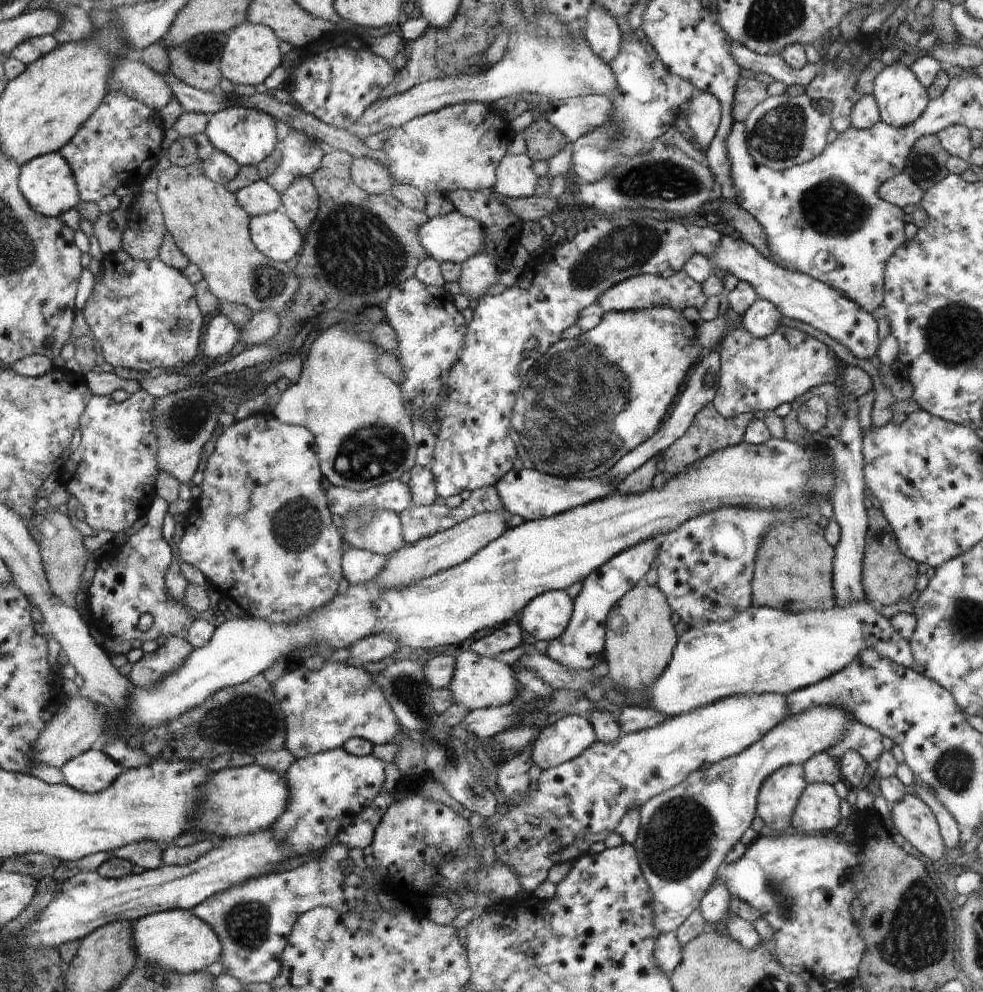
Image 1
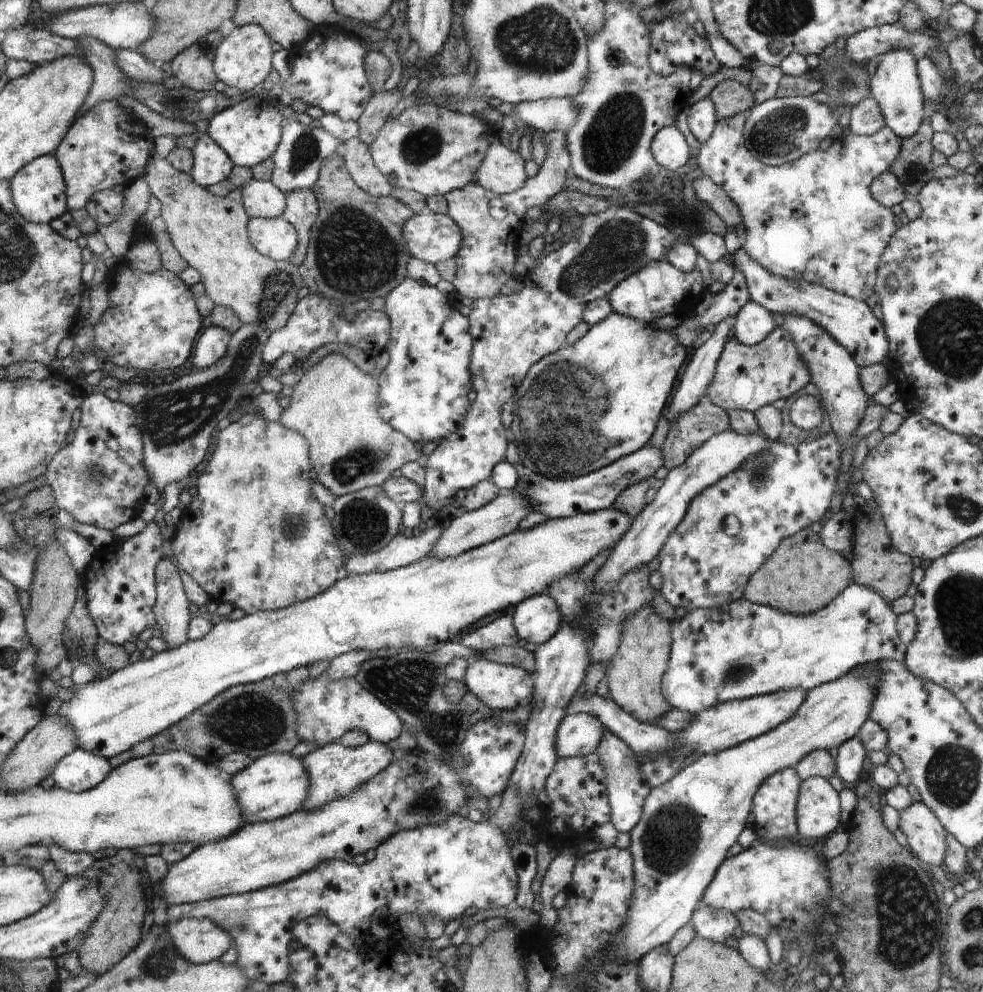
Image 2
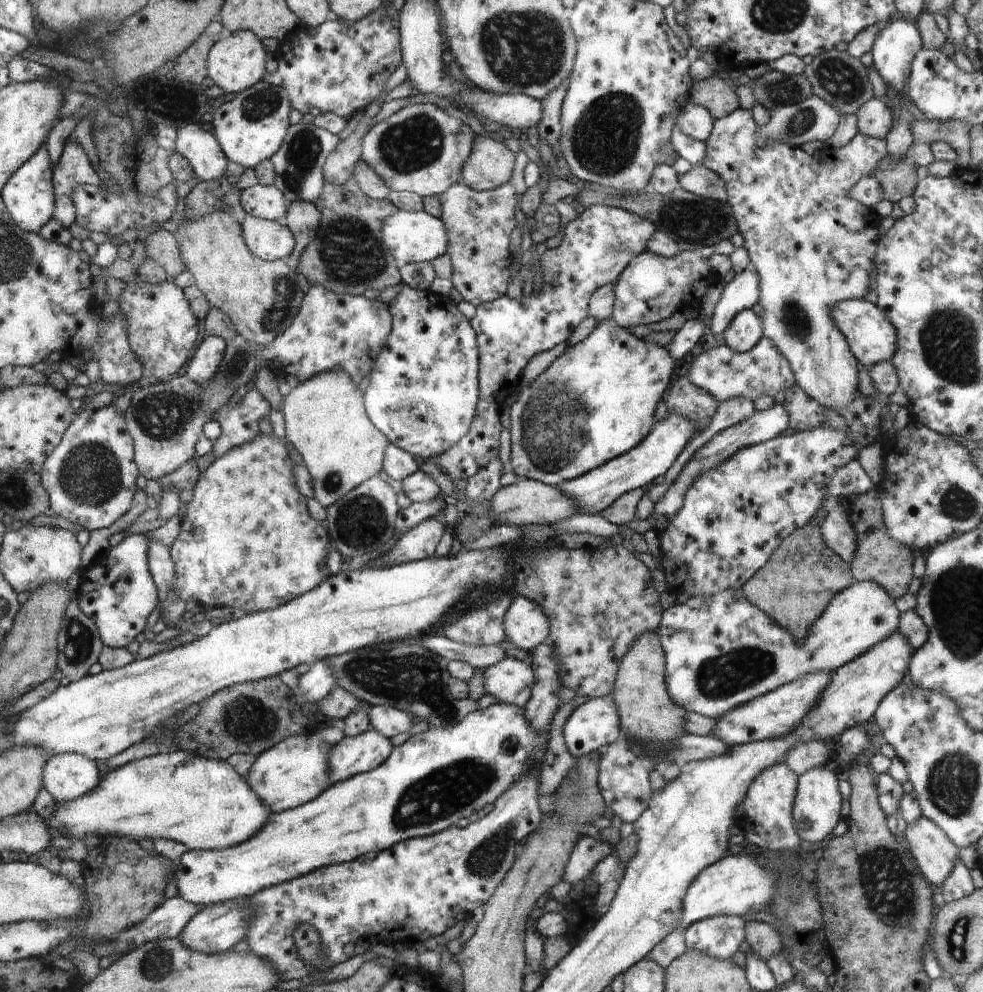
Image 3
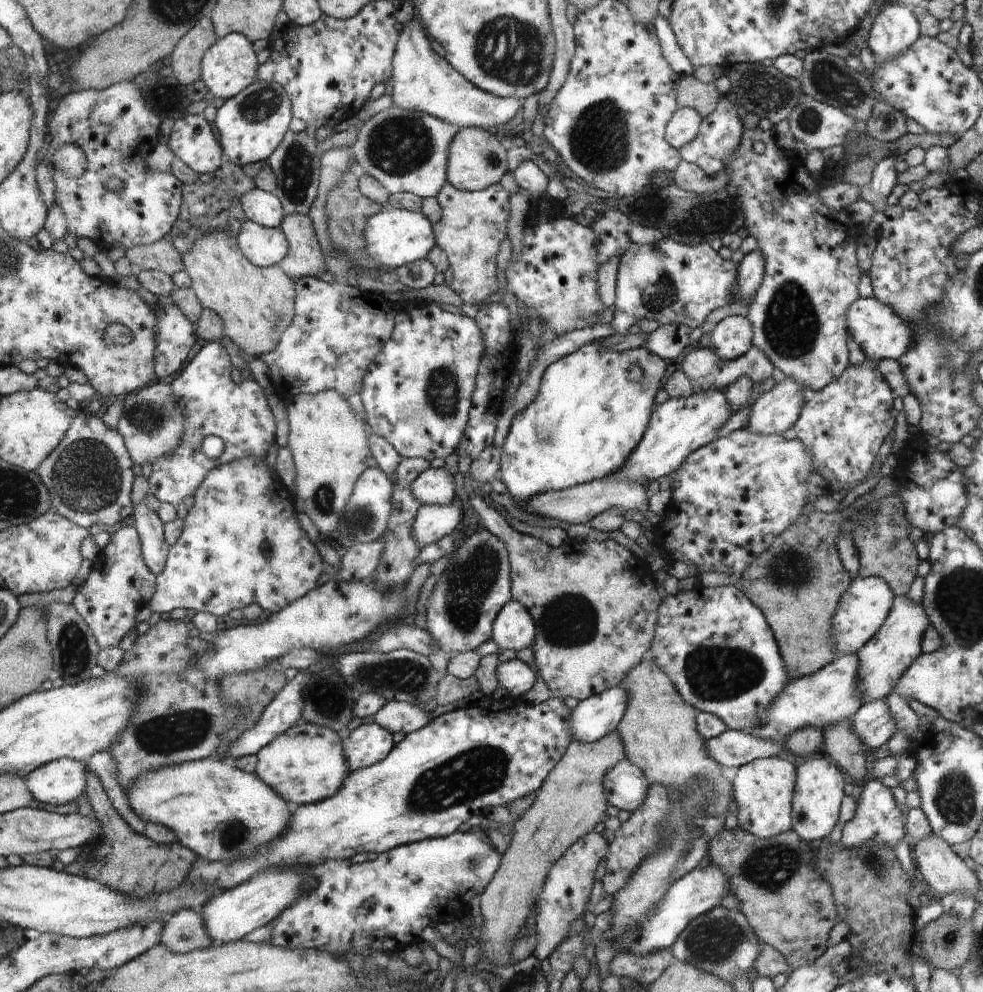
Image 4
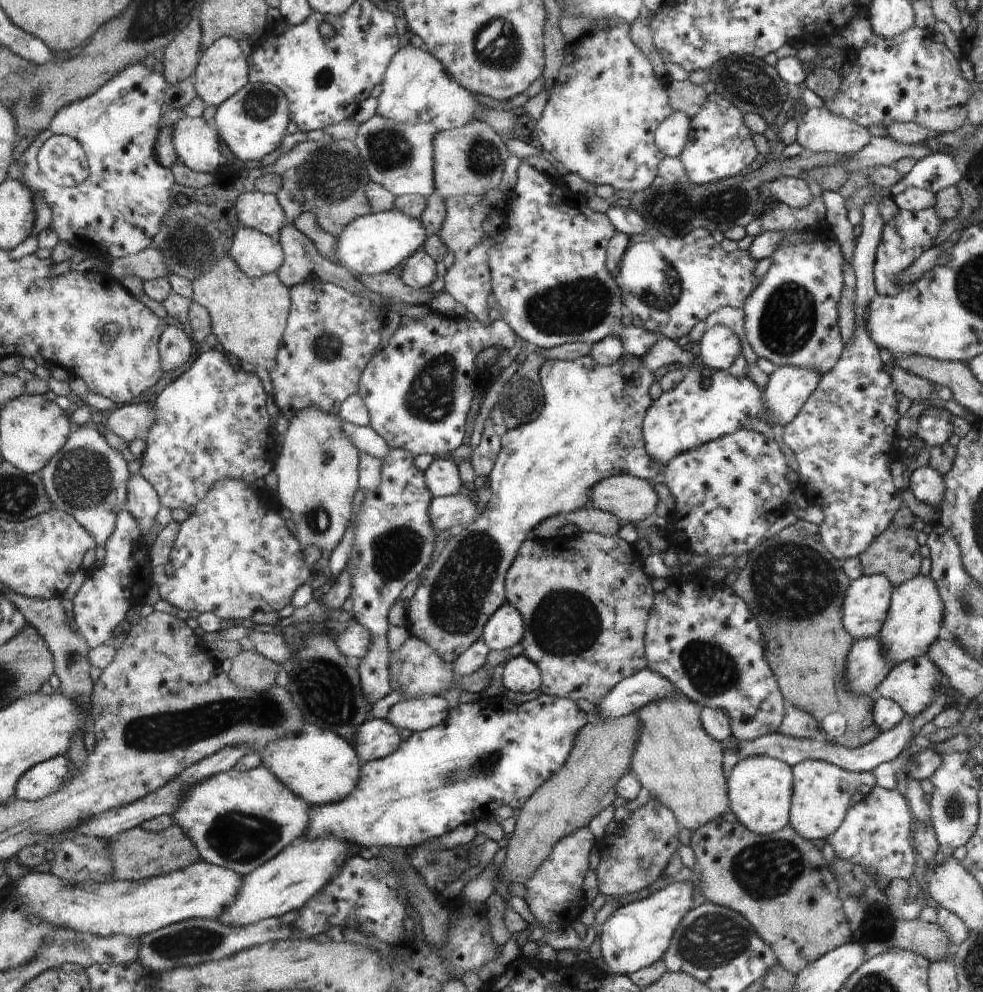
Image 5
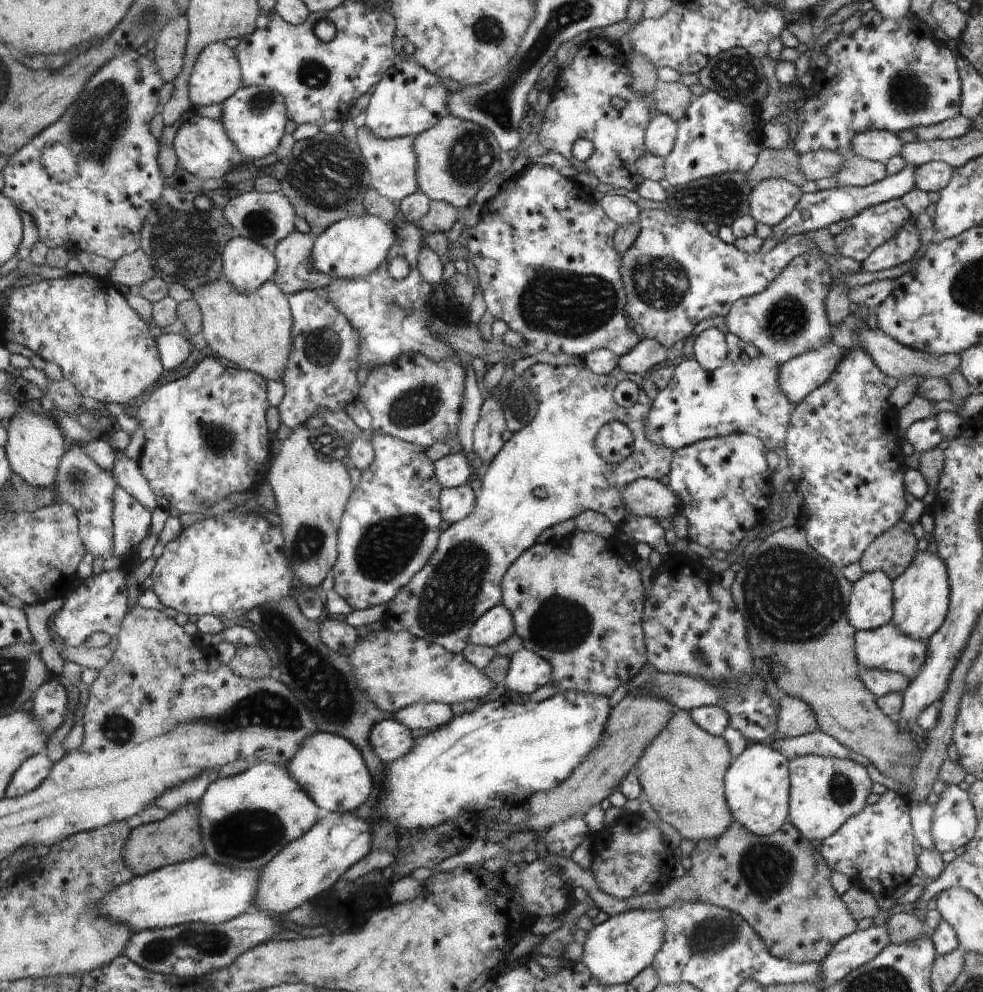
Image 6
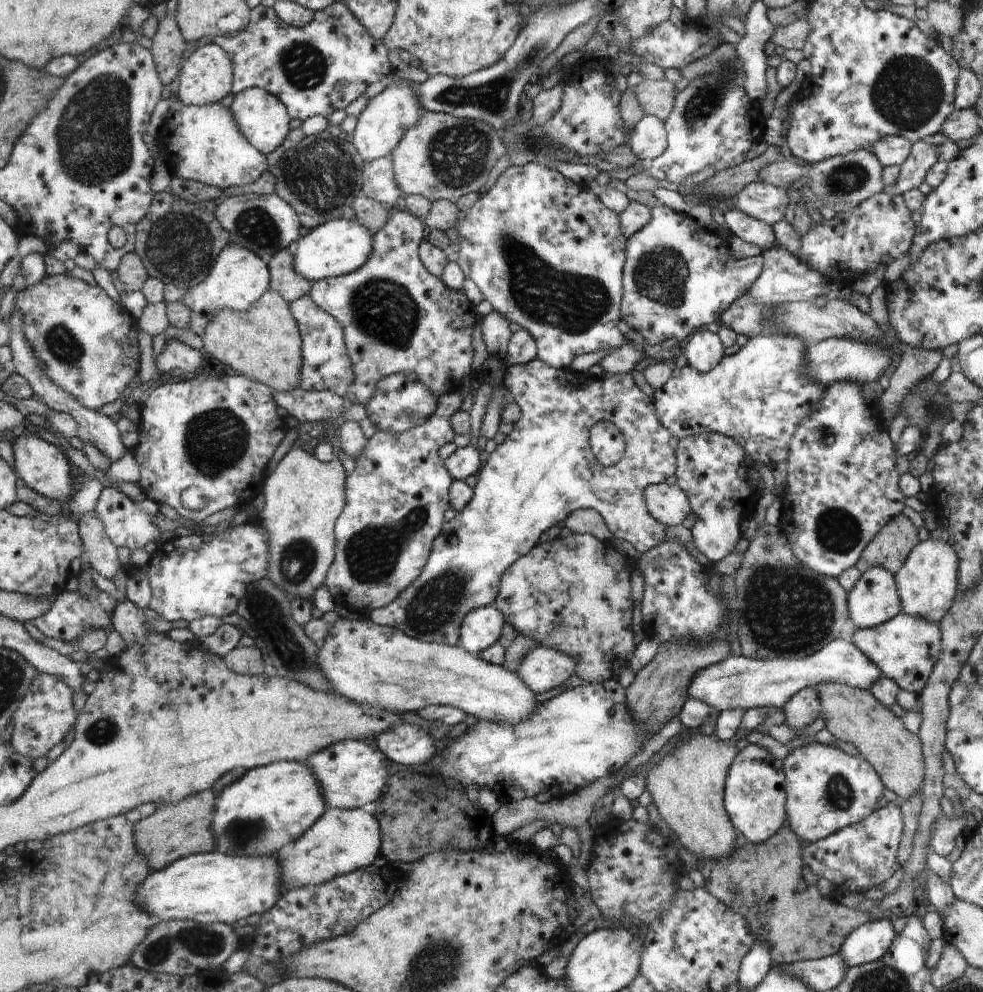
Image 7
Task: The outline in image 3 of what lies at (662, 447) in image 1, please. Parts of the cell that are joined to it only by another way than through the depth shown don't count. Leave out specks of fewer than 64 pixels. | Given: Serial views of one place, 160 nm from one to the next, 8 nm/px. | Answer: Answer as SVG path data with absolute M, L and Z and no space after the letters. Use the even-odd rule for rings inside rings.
M750 265L746 270L738 272L726 285L714 314L710 320L712 332L723 332L732 322L732 318L741 311L757 309L759 302L760 278L756 270Z

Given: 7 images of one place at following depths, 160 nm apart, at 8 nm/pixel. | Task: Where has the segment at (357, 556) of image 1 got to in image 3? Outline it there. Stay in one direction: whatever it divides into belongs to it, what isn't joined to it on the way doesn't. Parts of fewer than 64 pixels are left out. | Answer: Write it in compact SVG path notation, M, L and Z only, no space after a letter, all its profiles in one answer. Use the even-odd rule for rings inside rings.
M432 518L410 528L396 542L386 556L373 557L372 567L386 567L390 564L402 565L423 559L433 558L445 527Z

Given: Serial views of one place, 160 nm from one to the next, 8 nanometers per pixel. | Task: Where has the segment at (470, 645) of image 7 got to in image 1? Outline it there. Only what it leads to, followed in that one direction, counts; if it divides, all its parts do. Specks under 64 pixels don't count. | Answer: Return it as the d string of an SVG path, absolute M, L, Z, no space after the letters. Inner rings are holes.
M564 590L544 593L526 606L519 626L536 641L554 641L569 626L573 607L573 600Z

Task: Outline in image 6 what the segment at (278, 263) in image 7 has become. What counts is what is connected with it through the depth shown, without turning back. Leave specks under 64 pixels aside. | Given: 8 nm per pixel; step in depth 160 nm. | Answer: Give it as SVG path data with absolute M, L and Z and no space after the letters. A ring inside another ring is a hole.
M294 229L273 250L278 262L273 281L286 294L304 289L326 288L334 280L330 275L314 268L313 246L310 234Z

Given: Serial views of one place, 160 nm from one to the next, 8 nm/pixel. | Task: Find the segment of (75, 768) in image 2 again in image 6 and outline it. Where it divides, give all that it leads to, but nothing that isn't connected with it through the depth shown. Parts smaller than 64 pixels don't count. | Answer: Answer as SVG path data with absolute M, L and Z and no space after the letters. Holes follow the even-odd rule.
M45 753L33 755L17 770L12 784L9 786L8 797L21 797L32 793L34 789L46 782L54 764Z

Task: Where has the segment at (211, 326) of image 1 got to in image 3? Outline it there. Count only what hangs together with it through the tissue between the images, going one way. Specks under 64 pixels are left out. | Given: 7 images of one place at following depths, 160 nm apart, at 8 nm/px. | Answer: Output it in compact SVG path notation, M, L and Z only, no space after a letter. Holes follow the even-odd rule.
M206 335L202 344L198 346L198 350L194 352L194 358L187 363L188 366L184 376L188 376L188 380L202 386L210 378L214 378L218 369L221 368L227 348L224 339Z

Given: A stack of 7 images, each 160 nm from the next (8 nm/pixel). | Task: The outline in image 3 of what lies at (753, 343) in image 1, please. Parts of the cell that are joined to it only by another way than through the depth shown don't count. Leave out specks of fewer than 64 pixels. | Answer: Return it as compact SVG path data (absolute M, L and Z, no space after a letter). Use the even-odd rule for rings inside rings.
M763 337L754 348L747 352L734 352L728 346L710 348L696 358L689 358L685 376L691 384L708 392L718 403L742 396L754 401L762 394L775 396L796 384L796 376L790 370L789 362L778 352L778 346L770 338Z

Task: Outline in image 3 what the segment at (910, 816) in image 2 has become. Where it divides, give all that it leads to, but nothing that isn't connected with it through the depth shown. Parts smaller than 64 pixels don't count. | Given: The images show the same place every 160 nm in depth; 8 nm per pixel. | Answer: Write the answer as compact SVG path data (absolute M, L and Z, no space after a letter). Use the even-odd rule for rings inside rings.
M923 815L906 828L903 837L926 880L936 886L944 885L958 862L956 844Z

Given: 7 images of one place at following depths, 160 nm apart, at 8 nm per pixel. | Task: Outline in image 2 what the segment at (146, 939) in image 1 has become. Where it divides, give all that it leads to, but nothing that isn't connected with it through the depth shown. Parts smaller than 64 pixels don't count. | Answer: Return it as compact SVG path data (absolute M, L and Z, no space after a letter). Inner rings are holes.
M210 918L168 922L165 932L180 956L198 965L219 960L233 946L230 934Z

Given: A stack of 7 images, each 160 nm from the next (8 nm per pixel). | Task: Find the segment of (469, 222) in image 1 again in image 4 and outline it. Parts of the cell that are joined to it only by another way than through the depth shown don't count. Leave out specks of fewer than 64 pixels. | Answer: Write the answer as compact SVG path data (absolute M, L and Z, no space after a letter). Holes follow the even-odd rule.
M388 205L369 218L365 226L365 239L371 262L380 268L383 266L390 269L428 258L437 244L434 224L421 211L392 208Z

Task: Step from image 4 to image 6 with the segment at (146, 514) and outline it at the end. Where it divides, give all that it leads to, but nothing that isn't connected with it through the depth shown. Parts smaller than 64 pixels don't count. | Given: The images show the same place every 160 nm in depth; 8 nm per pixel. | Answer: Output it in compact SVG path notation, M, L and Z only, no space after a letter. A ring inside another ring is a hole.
M117 452L117 457L111 469L117 479L120 488L124 489L134 500L137 500L151 513L157 508L157 502L147 483L146 478L140 472L139 463L126 457L123 452Z

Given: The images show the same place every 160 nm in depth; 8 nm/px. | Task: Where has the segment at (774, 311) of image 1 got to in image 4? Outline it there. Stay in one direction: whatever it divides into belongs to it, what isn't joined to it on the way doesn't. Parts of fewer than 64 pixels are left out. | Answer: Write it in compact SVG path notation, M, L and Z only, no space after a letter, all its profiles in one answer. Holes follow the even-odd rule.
M732 315L724 318L710 334L709 347L723 359L734 360L753 345L753 328L748 317Z

